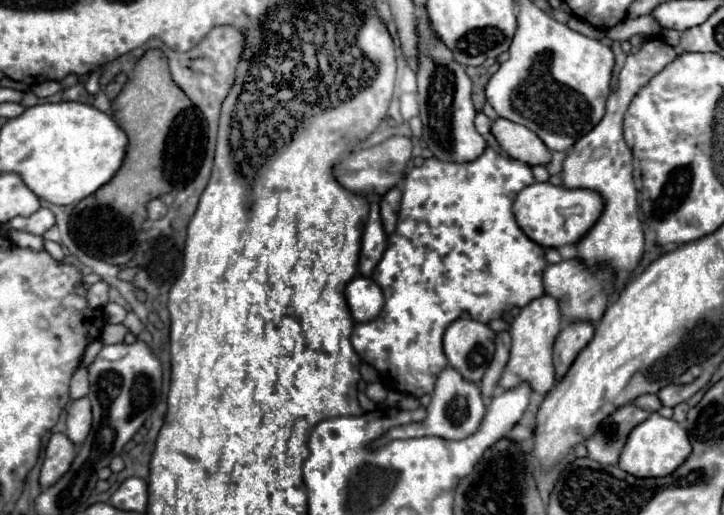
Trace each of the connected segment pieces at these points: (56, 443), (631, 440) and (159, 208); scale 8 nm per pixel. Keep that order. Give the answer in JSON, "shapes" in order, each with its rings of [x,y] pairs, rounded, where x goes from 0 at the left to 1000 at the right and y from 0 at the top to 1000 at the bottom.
{"shapes":[[[[72,841],[61,883],[64,887],[55,915],[58,950],[75,942],[94,915],[94,903],[99,903],[99,887],[105,883],[102,860],[88,841]]],[[[901,802],[892,817],[887,817],[884,825],[878,825],[870,837],[865,864],[856,880],[854,907],[876,926],[920,926],[936,903],[945,899],[945,891],[953,883],[953,876],[956,876],[956,868],[953,868],[948,837],[934,817],[920,814],[909,802]]],[[[210,386],[210,390],[204,394],[204,425],[207,425],[207,429],[224,425],[229,414],[232,414],[232,402],[229,402],[221,386]]]]}

